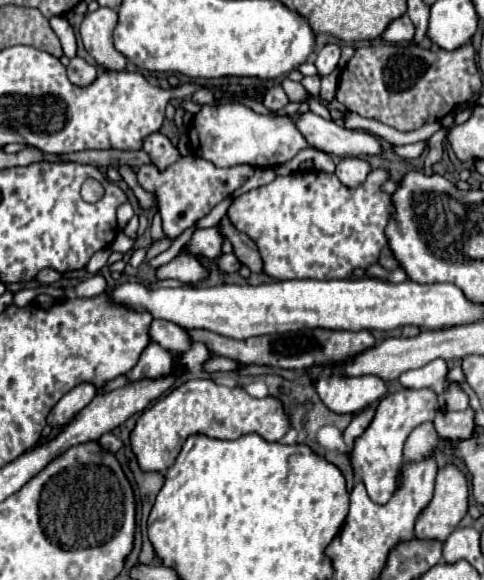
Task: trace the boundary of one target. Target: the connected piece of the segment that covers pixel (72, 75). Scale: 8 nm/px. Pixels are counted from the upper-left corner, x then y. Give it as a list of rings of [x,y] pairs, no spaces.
[[[74,56],[68,64],[68,78],[72,80],[72,84],[76,86],[88,86],[94,78],[96,78],[96,66],[88,64],[84,58]]]

